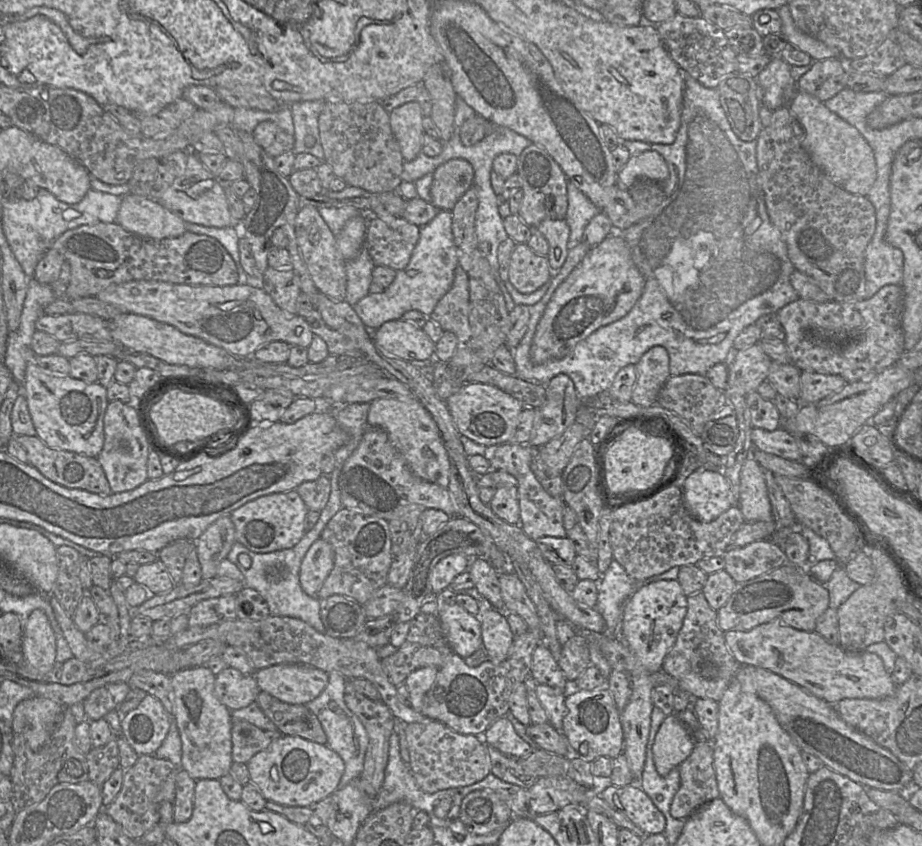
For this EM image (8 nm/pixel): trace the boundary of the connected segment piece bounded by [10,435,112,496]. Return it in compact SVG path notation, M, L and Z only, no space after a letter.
M12 436L27 453L27 464L36 468L48 480L70 489L83 489L91 493L107 496L112 493L105 473L96 458L71 451L55 450L46 446L37 436Z

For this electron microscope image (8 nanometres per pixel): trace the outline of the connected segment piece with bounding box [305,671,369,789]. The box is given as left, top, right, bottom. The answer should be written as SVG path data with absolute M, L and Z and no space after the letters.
M331 671L327 674L327 686L319 696L306 703L305 706L320 721L327 737L326 746L336 752L344 762L345 770L337 787L337 789L343 789L361 774L369 740L364 725L344 702L344 693L348 679L336 671Z

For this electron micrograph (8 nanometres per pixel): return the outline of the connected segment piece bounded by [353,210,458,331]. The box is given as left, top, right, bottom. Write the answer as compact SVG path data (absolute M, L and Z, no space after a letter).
M439 210L429 223L420 228L409 262L396 272L393 282L383 292L369 293L360 299L353 309L371 331L387 321L401 319L410 310L418 310L429 317L438 301L451 288L457 264L458 249L452 234L452 215L450 211Z

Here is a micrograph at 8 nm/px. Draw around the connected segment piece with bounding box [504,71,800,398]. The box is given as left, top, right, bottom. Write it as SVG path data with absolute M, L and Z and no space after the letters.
M682 71L682 77L683 107L675 141L672 144L622 142L631 156L647 151L659 153L669 169L669 178L662 184L665 192L663 202L643 221L620 233L630 248L635 266L644 278L642 295L624 317L597 329L565 357L537 365L531 360L530 349L539 320L555 290L583 260L591 246L581 242L570 249L563 266L554 272L551 281L530 294L522 294L510 282L504 282L516 305L530 306L527 331L520 343L510 349L518 378L546 386L556 375L566 374L573 381L580 398L591 398L607 391L622 368L629 364L635 365L654 346L662 346L667 350L670 376L705 376L718 363L730 365L737 353L733 347L734 340L744 328L755 324L760 317L777 313L785 305L800 299L790 281L793 272L784 274L783 264L774 254L749 248L745 244L744 230L757 215L760 194L757 184L756 141L742 141L733 132L715 88L701 85L685 71Z

